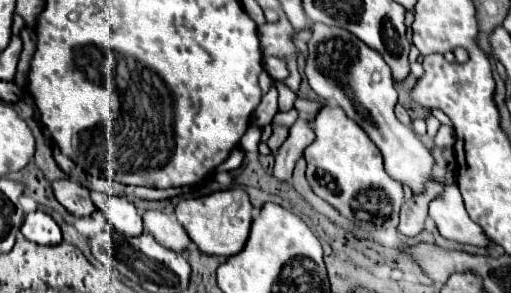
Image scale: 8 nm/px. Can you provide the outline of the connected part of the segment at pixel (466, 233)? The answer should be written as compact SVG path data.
M456 185L446 187L442 197L432 201L430 217L434 219L444 239L474 245L474 247L484 247L484 249L488 249L492 243L484 233L484 229L468 217Z

